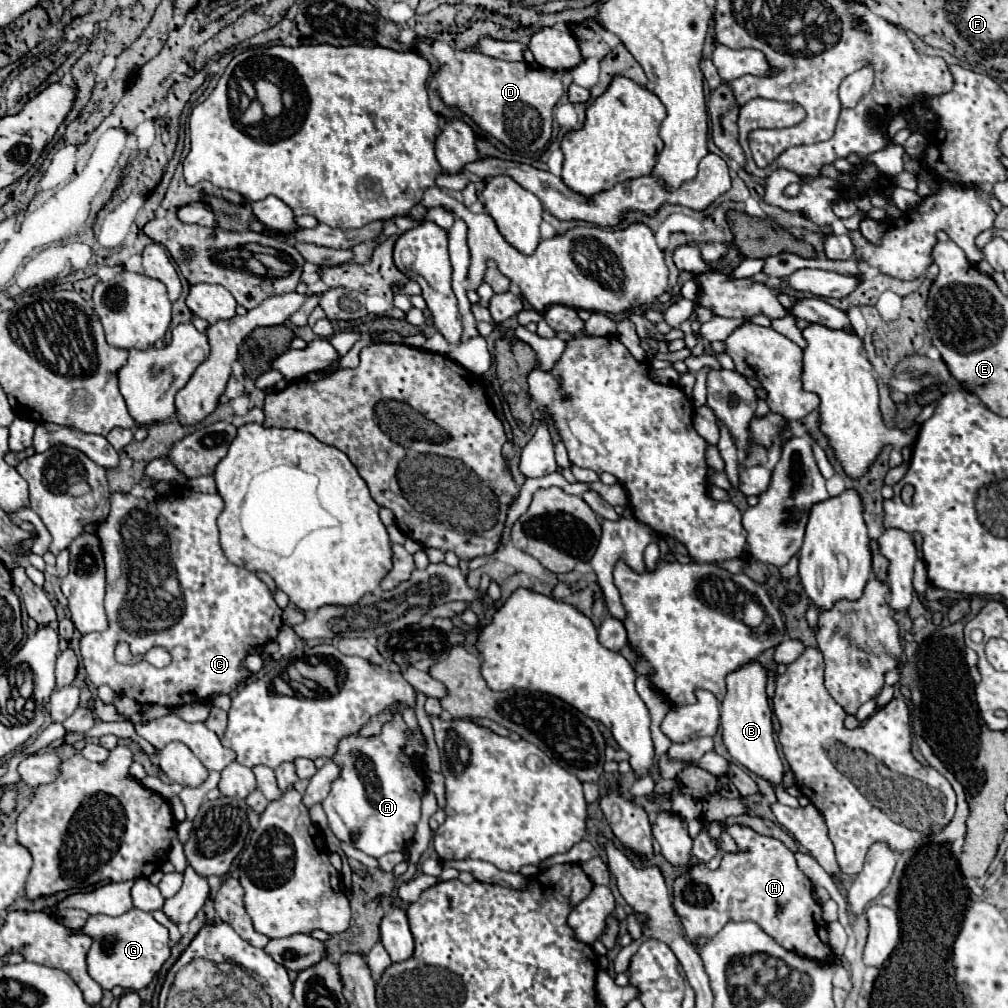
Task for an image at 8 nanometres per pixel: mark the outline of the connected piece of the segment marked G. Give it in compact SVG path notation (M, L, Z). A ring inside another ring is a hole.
M132 908L116 918L94 914L76 934L86 934L92 938L92 946L86 956L88 972L106 990L112 990L114 986L122 986L134 992L146 988L170 956L168 930L158 924L152 914L138 908Z

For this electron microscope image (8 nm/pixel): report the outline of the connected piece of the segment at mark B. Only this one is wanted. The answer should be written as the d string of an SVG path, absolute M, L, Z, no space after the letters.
M750 662L728 674L726 678L726 698L720 704L720 724L724 730L724 744L730 756L748 768L758 778L770 782L772 786L782 784L784 764L776 750L774 730L772 730L772 710L766 698L766 670L758 662Z

